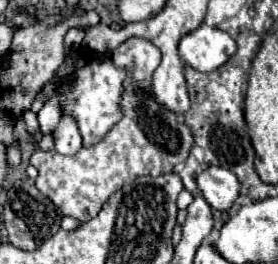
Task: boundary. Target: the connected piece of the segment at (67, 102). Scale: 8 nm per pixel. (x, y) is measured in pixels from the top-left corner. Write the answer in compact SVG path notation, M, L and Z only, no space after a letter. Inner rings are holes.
M87 48L75 50L75 62L73 62L73 72L61 80L49 80L41 88L41 100L47 102L51 96L59 96L59 108L63 114L69 114L75 118L79 124L79 132L83 138L83 146L93 146L97 144L123 116L121 112L121 94L123 94L123 80L127 70L117 68L113 60L105 54L95 54L89 50L91 56L87 56ZM93 58L97 60L97 74L87 72L87 60Z

